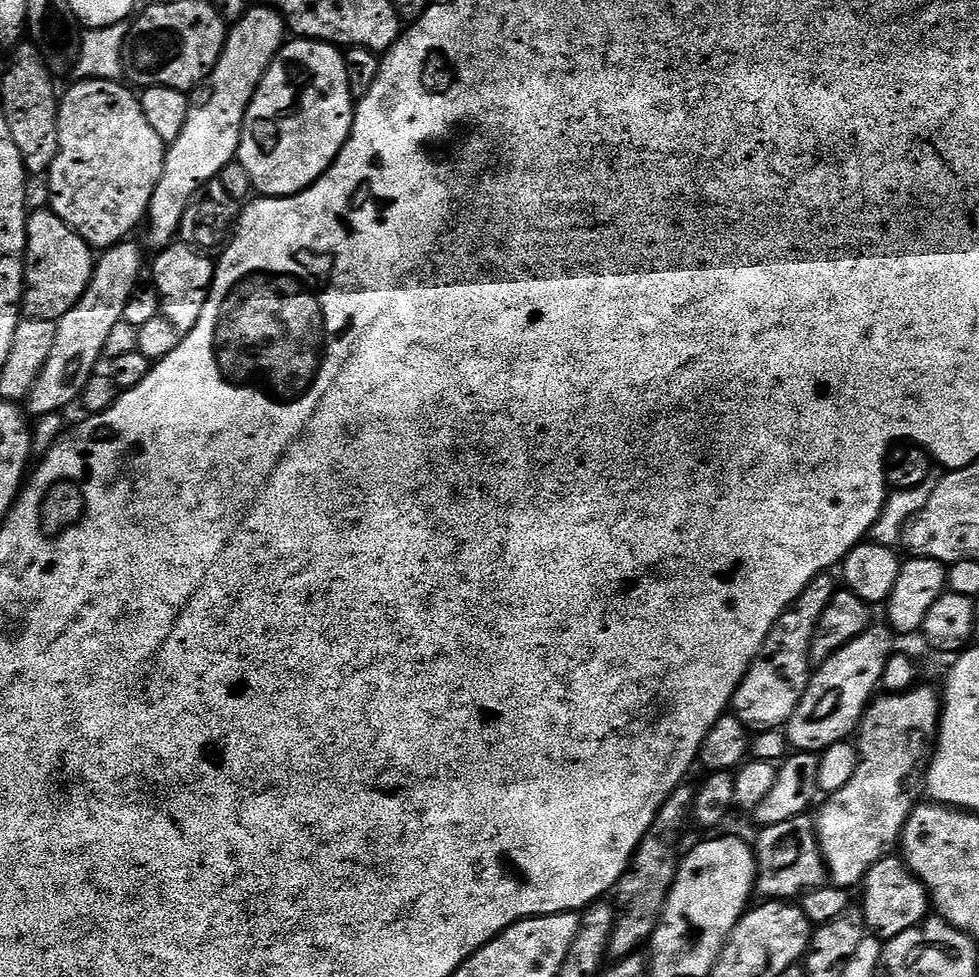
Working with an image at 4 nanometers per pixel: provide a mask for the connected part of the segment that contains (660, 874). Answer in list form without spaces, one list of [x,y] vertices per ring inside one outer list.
[[[681,786],[673,792],[672,796],[660,808],[660,813],[652,823],[652,829],[644,836],[644,841],[636,848],[628,869],[620,876],[614,889],[614,907],[616,909],[616,921],[614,922],[614,934],[608,943],[608,954],[613,961],[625,960],[627,956],[635,956],[641,951],[640,947],[651,941],[656,927],[664,913],[664,907],[668,901],[668,892],[672,889],[672,883],[676,880],[678,867],[678,852],[672,843],[676,840],[676,832],[684,828],[684,823],[689,823],[693,789]]]

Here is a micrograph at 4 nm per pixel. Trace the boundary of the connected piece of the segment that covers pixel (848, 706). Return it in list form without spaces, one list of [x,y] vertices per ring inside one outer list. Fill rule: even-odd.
[[[887,627],[867,628],[811,673],[806,694],[786,725],[789,745],[797,753],[825,752],[830,746],[845,743],[851,737],[848,735],[861,727],[868,706],[877,695],[876,687],[881,687],[888,660],[894,655],[892,640],[893,633]]]

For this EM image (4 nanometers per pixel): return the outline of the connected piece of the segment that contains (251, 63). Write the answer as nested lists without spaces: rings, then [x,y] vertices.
[[[253,6],[241,20],[231,25],[214,70],[191,97],[182,134],[167,145],[162,178],[154,190],[146,217],[148,240],[153,249],[166,248],[177,239],[182,214],[192,195],[217,179],[222,169],[237,159],[250,102],[266,70],[272,65],[272,59],[285,43],[286,20],[275,8]]]

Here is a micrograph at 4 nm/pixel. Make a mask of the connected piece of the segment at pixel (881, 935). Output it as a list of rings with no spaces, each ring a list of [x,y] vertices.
[[[889,854],[880,860],[865,874],[862,881],[864,888],[864,909],[862,915],[871,935],[881,942],[898,938],[911,928],[924,923],[930,912],[930,893],[912,871],[904,864],[899,855]]]

